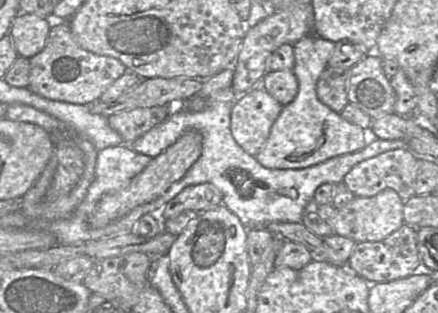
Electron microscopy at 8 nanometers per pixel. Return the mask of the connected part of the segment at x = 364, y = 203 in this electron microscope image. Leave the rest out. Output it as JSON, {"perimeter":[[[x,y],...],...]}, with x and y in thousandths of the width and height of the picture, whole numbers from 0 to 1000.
{"perimeter":[[[879,604],[852,629],[811,626],[801,645],[781,665],[765,668],[760,684],[760,748],[797,760],[811,776],[870,770],[922,716],[920,658],[920,639],[895,604]]]}

